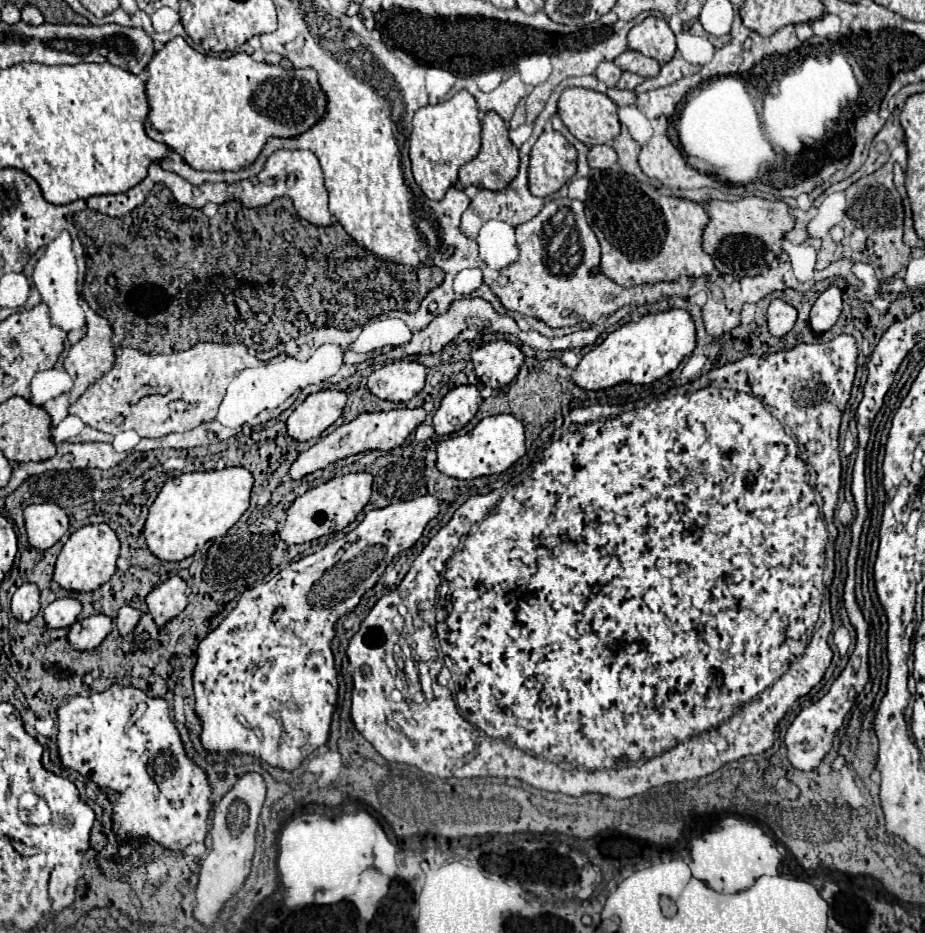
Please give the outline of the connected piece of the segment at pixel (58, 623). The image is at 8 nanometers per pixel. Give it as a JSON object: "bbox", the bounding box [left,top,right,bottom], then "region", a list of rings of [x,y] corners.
{"bbox":[44,598,82,628],"region":[[[60,598],[44,608],[44,620],[50,628],[72,626],[82,612],[82,604],[76,598]]]}

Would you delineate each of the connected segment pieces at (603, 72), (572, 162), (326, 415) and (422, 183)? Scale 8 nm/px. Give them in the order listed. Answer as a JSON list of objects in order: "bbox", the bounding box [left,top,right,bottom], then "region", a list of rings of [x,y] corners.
[{"bbox":[596,62,622,88],"region":[[[602,62],[602,64],[598,66],[598,70],[596,70],[596,76],[598,76],[600,82],[604,82],[608,88],[612,88],[612,86],[616,86],[616,82],[620,80],[622,70],[620,70],[614,62]]]},{"bbox":[528,130,576,196],"region":[[[556,130],[542,132],[530,152],[528,188],[534,196],[558,192],[576,172],[576,148]]]},{"bbox":[286,390,346,440],"region":[[[320,390],[310,394],[286,420],[288,434],[294,440],[314,440],[328,426],[332,426],[344,410],[346,392],[342,390]]]},{"bbox":[410,90,480,200],"region":[[[468,90],[456,92],[450,100],[422,106],[412,120],[410,160],[416,184],[430,200],[444,198],[448,186],[458,180],[458,168],[472,160],[480,148],[480,120],[474,96]]]}]

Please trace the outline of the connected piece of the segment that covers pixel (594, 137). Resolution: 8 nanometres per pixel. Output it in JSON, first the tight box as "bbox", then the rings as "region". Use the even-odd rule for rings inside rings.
{"bbox":[558,88,620,146],"region":[[[566,88],[560,94],[558,100],[558,116],[570,130],[574,138],[584,142],[586,146],[596,146],[596,144],[610,144],[618,132],[620,132],[620,122],[616,116],[616,104],[600,92],[586,90],[586,88]]]}

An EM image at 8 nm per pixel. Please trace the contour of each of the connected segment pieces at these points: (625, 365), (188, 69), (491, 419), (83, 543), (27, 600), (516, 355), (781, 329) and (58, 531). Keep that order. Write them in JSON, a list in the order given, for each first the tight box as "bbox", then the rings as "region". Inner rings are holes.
[{"bbox":[572,310,696,390],"region":[[[666,310],[656,314],[644,314],[640,322],[628,322],[608,334],[608,338],[582,356],[580,364],[572,372],[576,386],[584,390],[604,390],[620,382],[650,384],[668,372],[676,370],[678,364],[692,354],[696,346],[696,326],[688,310]]]},{"bbox":[146,36,324,170],"region":[[[176,36],[154,52],[146,70],[146,98],[150,108],[146,133],[152,140],[178,152],[194,170],[240,170],[256,160],[270,136],[296,136],[324,114],[324,92],[320,92],[312,68],[284,70],[274,64],[254,62],[246,52],[230,58],[214,58],[196,52],[184,38]]]},{"bbox":[436,414,526,480],"region":[[[512,414],[488,416],[488,418],[480,420],[470,432],[450,436],[450,438],[442,440],[438,444],[436,452],[438,452],[436,466],[446,476],[460,478],[460,480],[470,480],[470,478],[500,474],[500,472],[508,470],[518,458],[522,458],[526,454],[524,426]]]},{"bbox":[54,524,120,592],"region":[[[108,524],[82,526],[62,546],[58,560],[56,560],[56,568],[54,568],[54,582],[58,582],[62,588],[74,590],[74,592],[96,590],[104,582],[108,582],[112,578],[112,574],[116,572],[118,552],[120,552],[120,540]]]},{"bbox":[12,582,40,622],"region":[[[32,582],[22,584],[12,596],[12,614],[20,622],[32,620],[40,610],[40,588]]]},{"bbox":[472,340,524,388],"region":[[[494,340],[472,350],[472,364],[484,386],[500,388],[516,378],[520,366],[524,364],[524,354],[508,340]]]},{"bbox":[768,300,796,338],"region":[[[772,300],[768,306],[768,328],[772,336],[782,338],[784,334],[788,334],[796,322],[796,308],[790,306],[784,300]]]},{"bbox":[24,502,68,550],"region":[[[52,502],[28,506],[24,510],[24,520],[26,520],[28,542],[38,550],[52,548],[68,530],[66,512]]]}]

